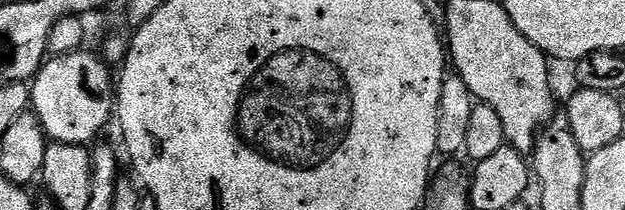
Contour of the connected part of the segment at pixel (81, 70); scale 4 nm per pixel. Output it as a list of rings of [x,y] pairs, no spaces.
[[[75,52],[51,57],[42,63],[30,86],[32,113],[40,120],[50,142],[86,146],[112,122],[116,78],[111,67],[97,53]]]

